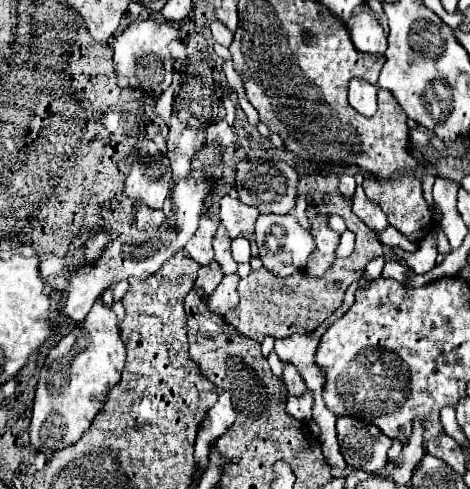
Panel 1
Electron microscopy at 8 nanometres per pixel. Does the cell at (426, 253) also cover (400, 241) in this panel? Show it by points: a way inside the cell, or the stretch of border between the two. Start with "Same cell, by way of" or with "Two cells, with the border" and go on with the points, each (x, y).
Two cells, with the border (391, 249), (399, 247), (408, 253), (414, 253), (419, 247), (419, 242)

